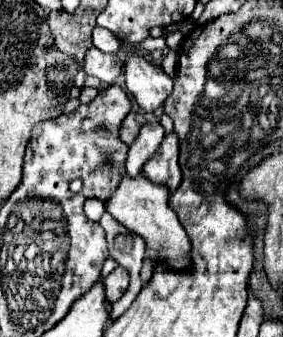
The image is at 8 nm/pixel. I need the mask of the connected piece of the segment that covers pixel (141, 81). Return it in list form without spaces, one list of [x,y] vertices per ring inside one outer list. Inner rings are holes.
[[[130,53],[126,57],[124,77],[128,93],[134,95],[138,105],[148,113],[156,111],[166,101],[174,85],[160,65],[152,65],[136,53]]]

